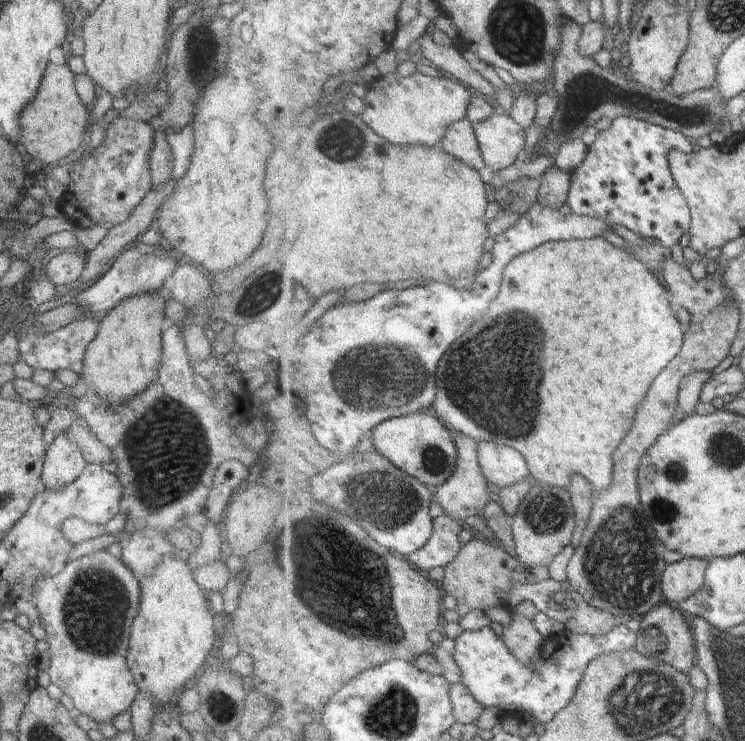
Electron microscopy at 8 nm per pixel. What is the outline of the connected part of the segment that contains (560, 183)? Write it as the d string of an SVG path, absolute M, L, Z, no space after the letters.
M557 164L544 174L538 199L544 206L560 210L567 204L572 188L571 173L562 170Z

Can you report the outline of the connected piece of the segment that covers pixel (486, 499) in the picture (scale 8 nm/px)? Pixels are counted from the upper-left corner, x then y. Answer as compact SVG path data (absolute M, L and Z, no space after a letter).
M456 432L456 442L459 445L459 468L456 474L437 489L438 501L441 503L445 514L459 519L461 522L466 518L485 516L484 511L490 501L489 480L484 474L484 469L480 464L479 442L470 438L466 434Z

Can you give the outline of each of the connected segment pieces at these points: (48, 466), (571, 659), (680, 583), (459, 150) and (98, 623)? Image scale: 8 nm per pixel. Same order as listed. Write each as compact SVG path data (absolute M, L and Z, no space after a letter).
M59 431L60 435L46 449L42 469L42 487L48 490L60 490L74 482L87 465L78 446Z
M622 622L617 626L618 628L604 636L575 633L565 628L556 636L545 639L540 656L532 664L524 664L512 654L505 637L496 634L491 627L484 627L480 631L464 631L456 639L454 653L462 668L463 683L486 708L499 708L502 719L506 716L532 714L536 722L545 725L552 722L561 710L566 709L575 700L578 686L595 658L612 652L622 654L637 646L638 632L630 630Z
M685 557L681 561L667 565L664 573L663 590L667 601L680 604L692 598L707 585L711 560Z
M468 117L448 126L442 144L450 154L456 154L456 158L467 162L468 166L473 166L476 170L484 170L488 166L476 134L476 125Z
M98 550L90 554L84 555L72 560L65 564L65 567L55 575L46 575L45 570L42 569L42 574L39 576L38 582L36 582L36 608L38 608L40 618L42 618L42 628L46 632L46 642L48 642L49 648L47 649L48 655L51 660L51 666L47 670L48 676L52 684L56 684L62 689L62 692L67 696L70 696L74 702L75 712L86 714L92 720L98 722L111 723L114 716L126 712L132 706L134 698L138 696L138 686L135 683L133 674L130 669L127 668L127 652L130 642L130 628L136 614L138 614L138 604L140 604L140 582L137 581L137 575L134 572L130 572L120 559L112 556L106 550Z

